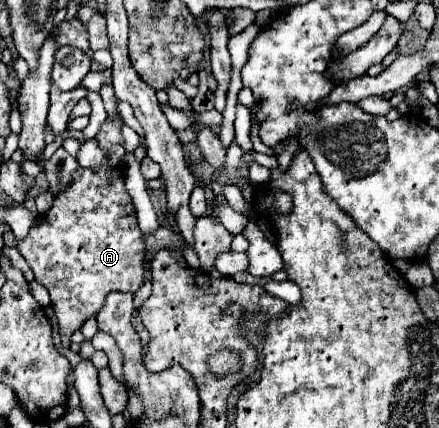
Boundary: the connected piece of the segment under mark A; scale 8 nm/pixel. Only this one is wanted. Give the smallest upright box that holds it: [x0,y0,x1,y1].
[17,115,145,349]

